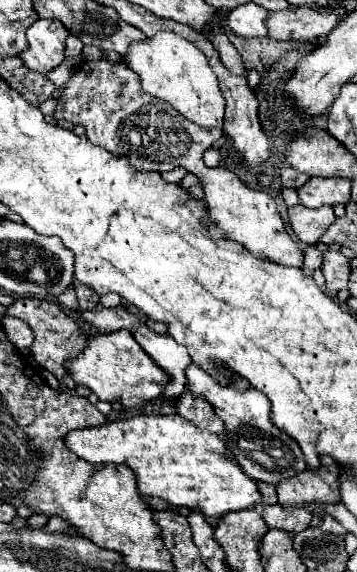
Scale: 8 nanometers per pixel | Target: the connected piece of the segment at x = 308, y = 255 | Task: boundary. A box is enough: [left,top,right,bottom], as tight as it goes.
[301,247,323,277]

